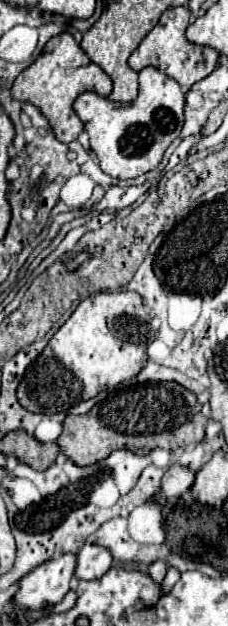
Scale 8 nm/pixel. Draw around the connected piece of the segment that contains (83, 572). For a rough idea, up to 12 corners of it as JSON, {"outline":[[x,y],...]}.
{"outline":[[96,543],[78,553],[76,577],[100,579],[114,563]]}

